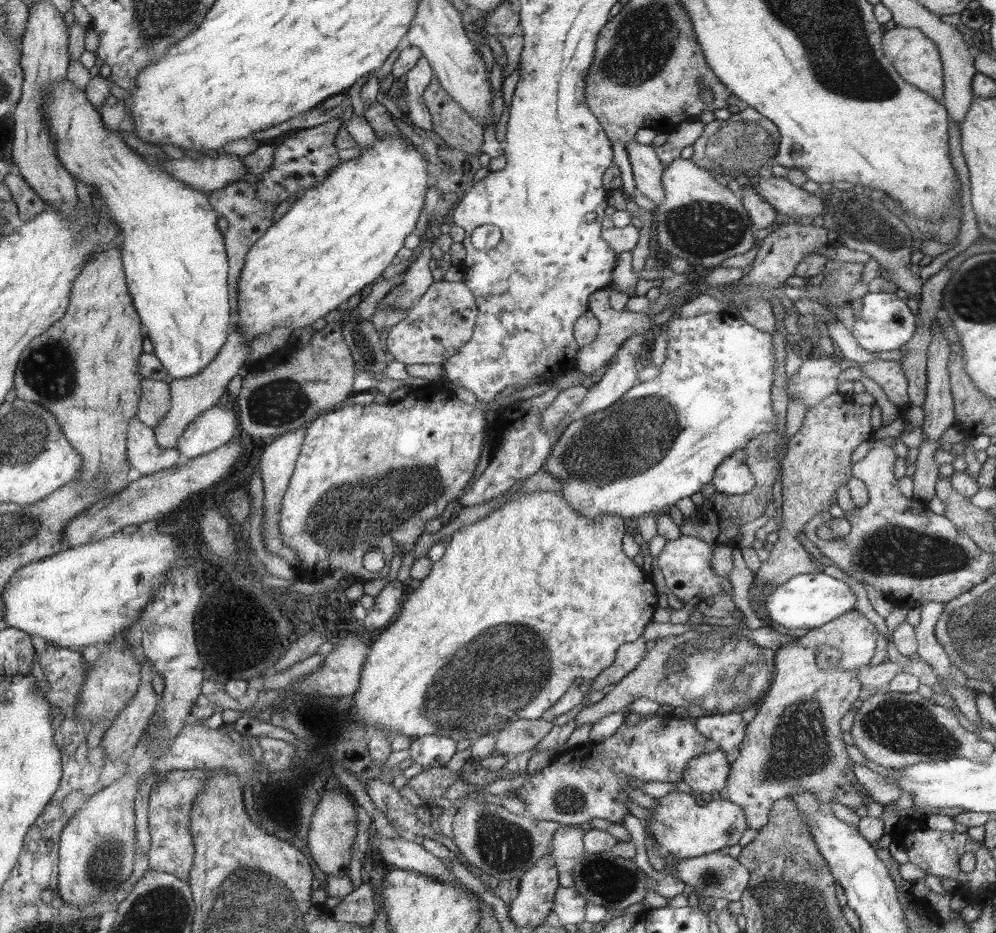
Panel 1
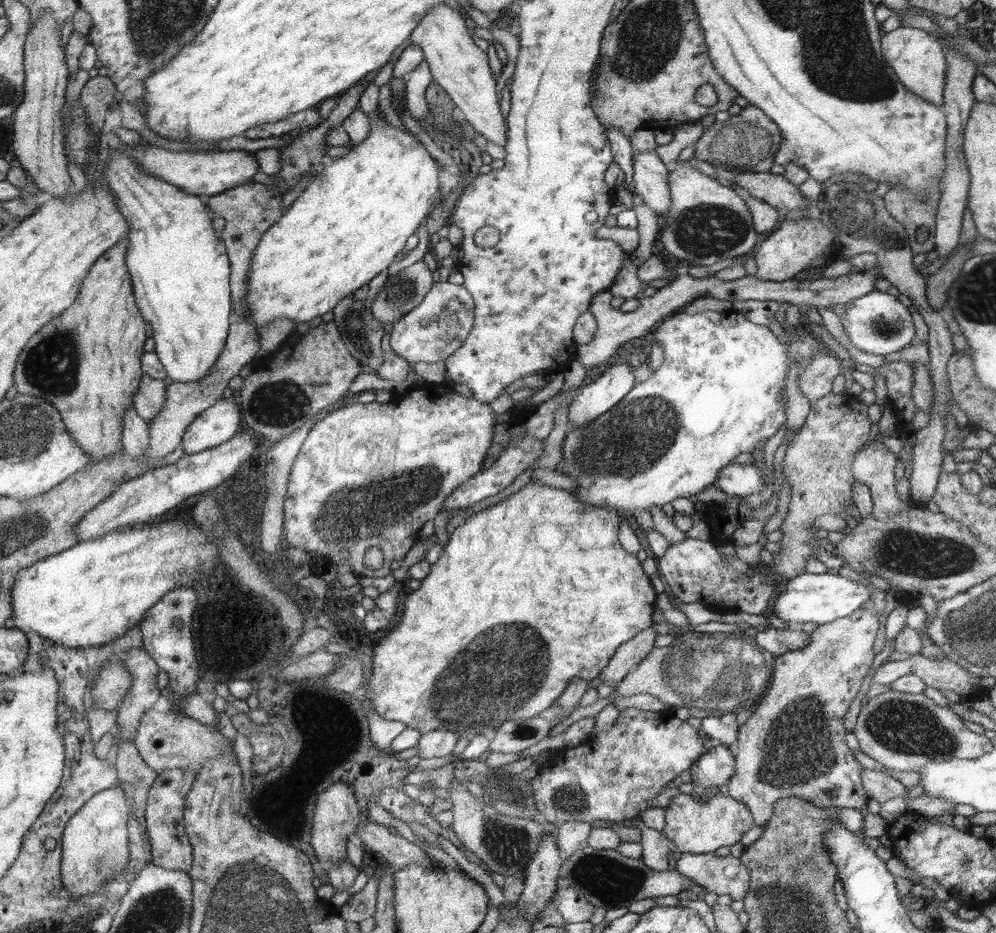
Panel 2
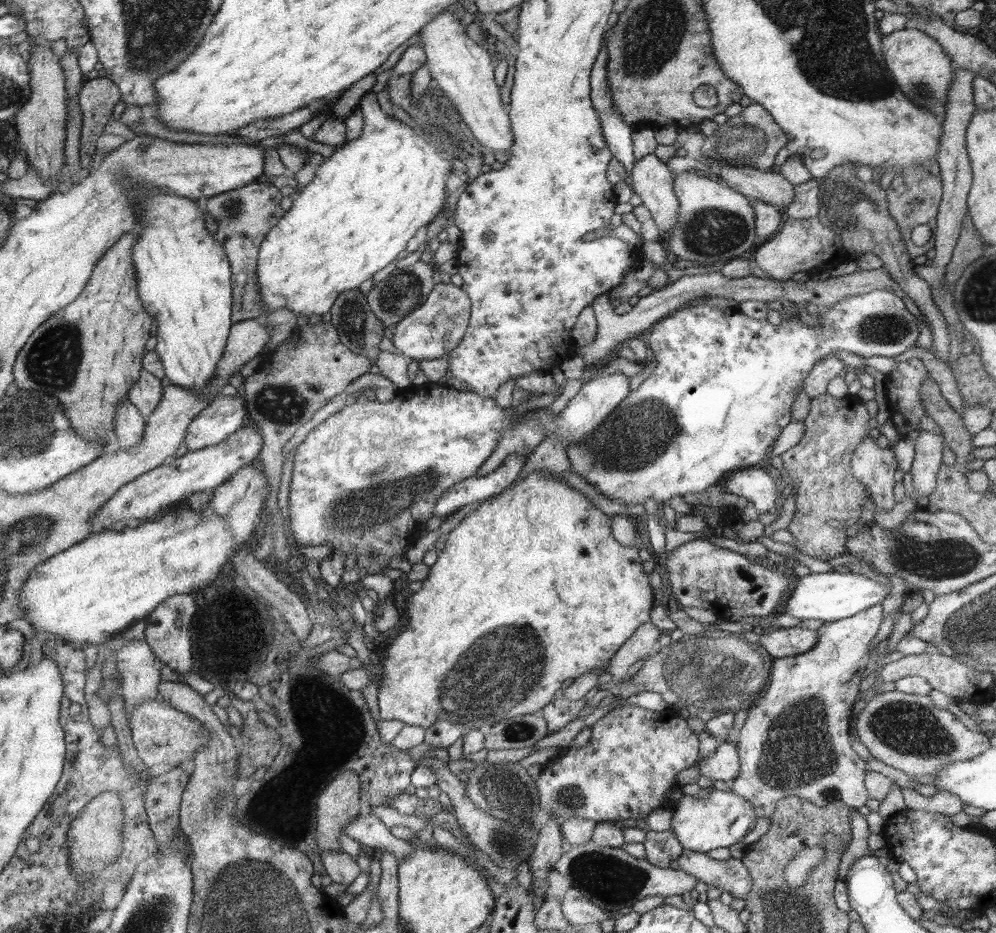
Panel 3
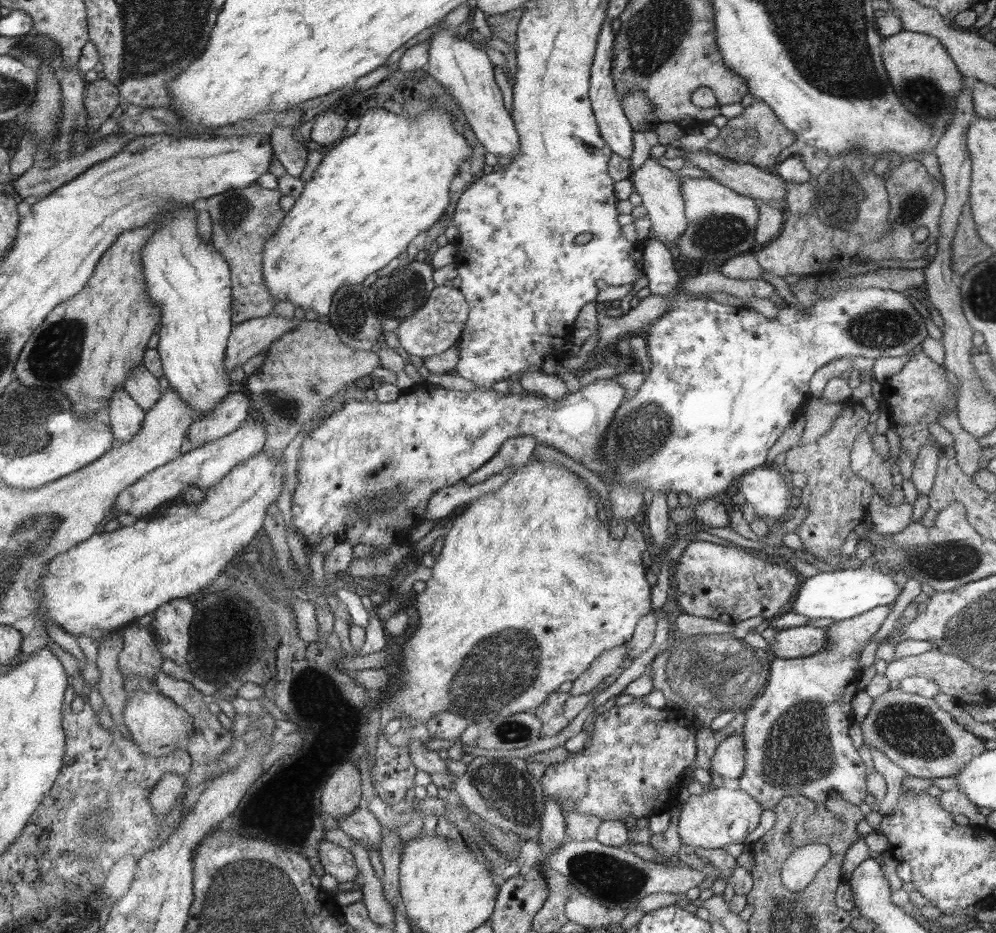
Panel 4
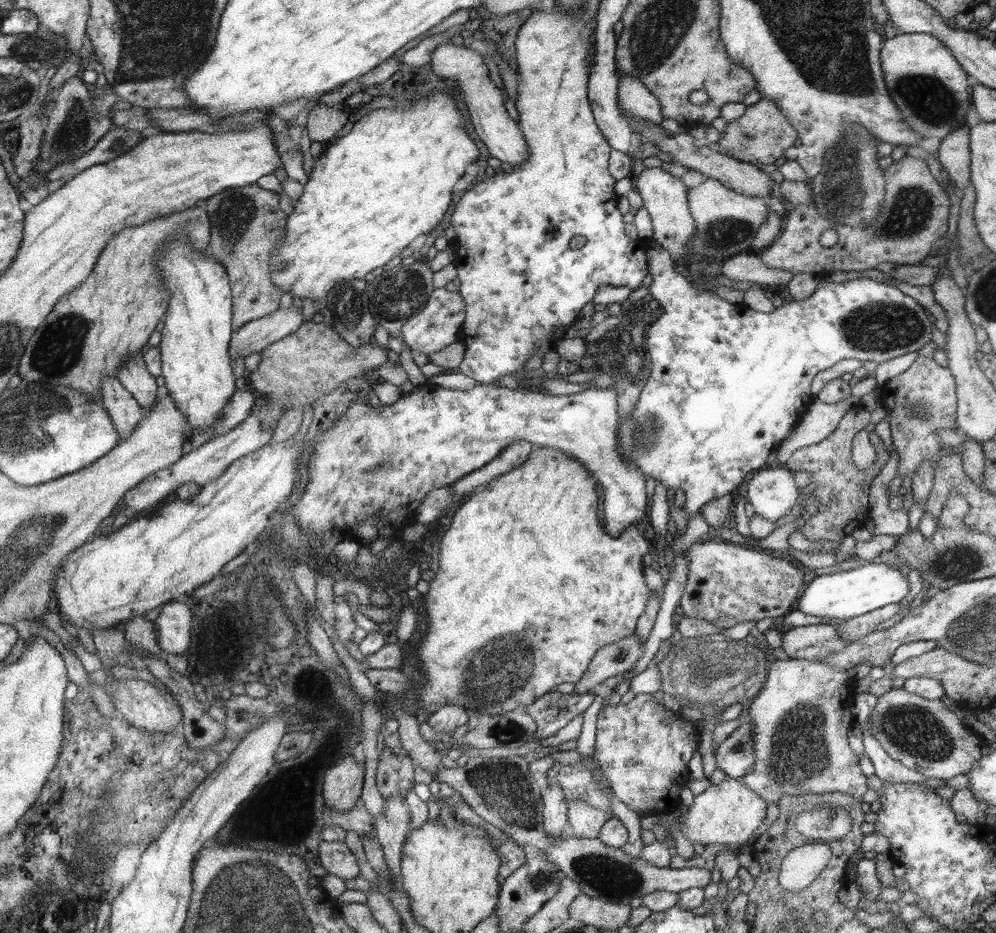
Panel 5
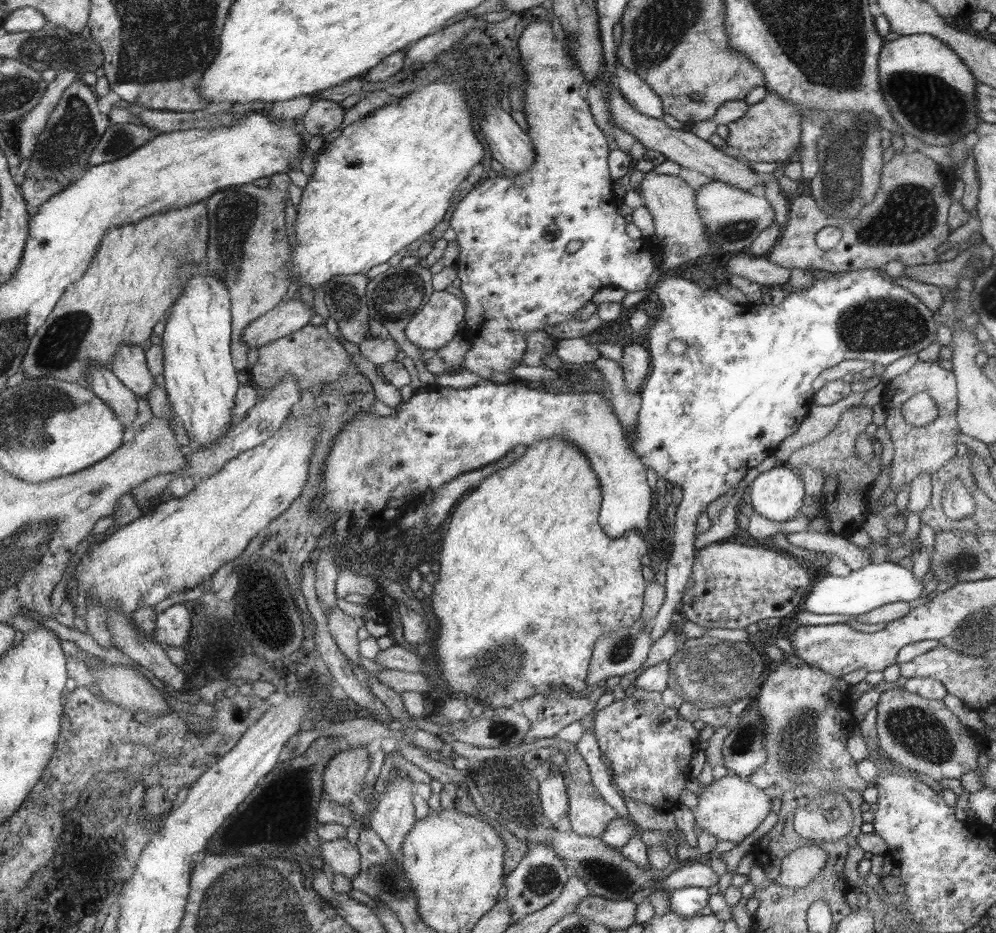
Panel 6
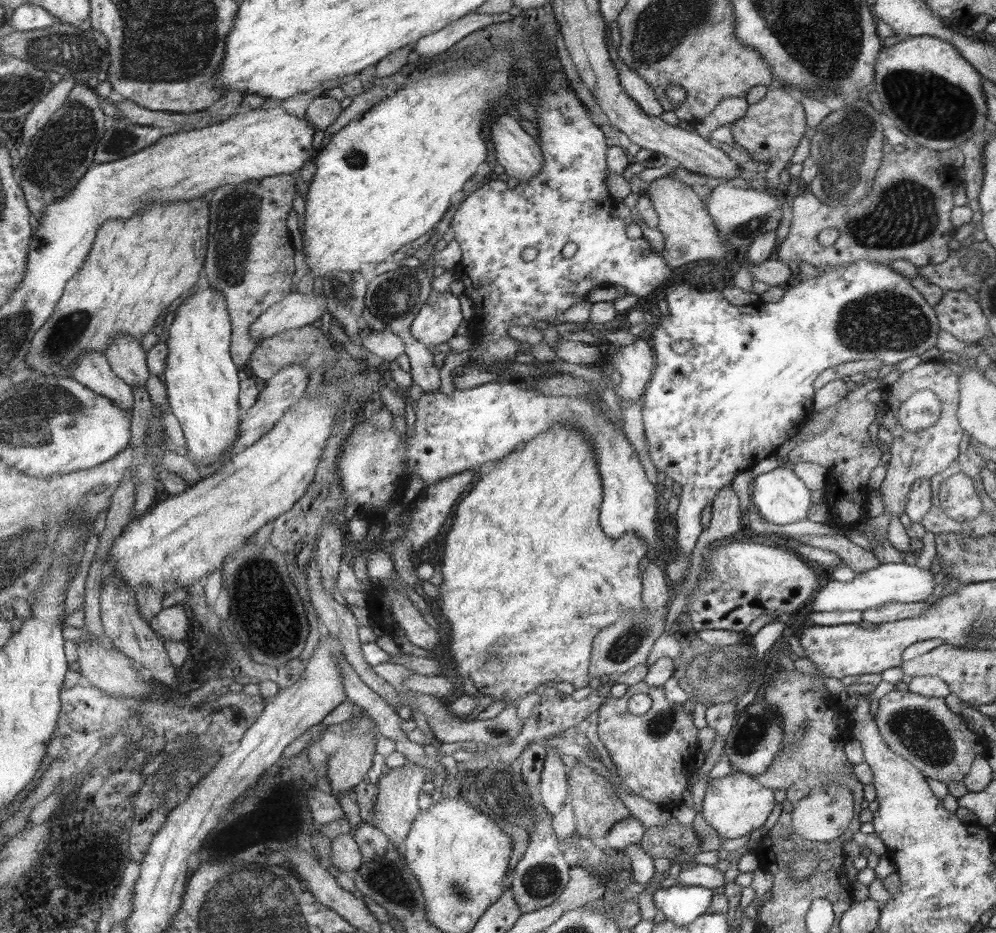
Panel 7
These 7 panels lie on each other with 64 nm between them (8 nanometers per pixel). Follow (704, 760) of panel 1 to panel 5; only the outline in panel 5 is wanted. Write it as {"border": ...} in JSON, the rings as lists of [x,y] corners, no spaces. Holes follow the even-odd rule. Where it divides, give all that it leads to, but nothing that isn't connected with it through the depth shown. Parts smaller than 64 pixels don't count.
{"border":[[[744,721],[715,749],[717,768],[734,779],[742,779],[756,762],[752,723]]]}

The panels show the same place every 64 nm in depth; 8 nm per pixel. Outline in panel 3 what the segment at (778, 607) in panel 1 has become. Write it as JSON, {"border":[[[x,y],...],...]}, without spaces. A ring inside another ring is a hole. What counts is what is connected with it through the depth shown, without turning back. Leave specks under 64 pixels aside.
{"border":[[[831,570],[827,573],[810,573],[804,578],[799,578],[796,582],[796,586],[794,586],[794,590],[792,590],[786,606],[784,606],[784,613],[788,613],[801,621],[814,618],[833,623],[856,616],[866,608],[882,604],[890,592],[890,586],[878,584],[878,582],[874,582],[874,579],[853,571],[838,573]]]}

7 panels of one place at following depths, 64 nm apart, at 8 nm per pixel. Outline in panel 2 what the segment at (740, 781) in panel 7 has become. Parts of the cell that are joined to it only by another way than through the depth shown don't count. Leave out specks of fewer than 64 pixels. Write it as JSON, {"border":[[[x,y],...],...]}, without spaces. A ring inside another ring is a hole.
{"border":[[[681,793],[672,798],[665,810],[666,826],[660,832],[666,834],[669,840],[674,842],[679,854],[709,854],[722,847],[731,847],[741,842],[742,836],[755,826],[755,818],[752,817],[747,805],[735,800],[734,797],[724,796],[722,793],[712,794],[712,798],[709,799],[698,799],[695,795]]]}

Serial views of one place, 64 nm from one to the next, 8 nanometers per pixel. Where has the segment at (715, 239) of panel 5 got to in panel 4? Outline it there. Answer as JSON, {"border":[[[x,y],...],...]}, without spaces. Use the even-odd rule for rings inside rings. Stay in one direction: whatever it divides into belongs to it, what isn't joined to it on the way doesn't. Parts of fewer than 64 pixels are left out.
{"border":[[[692,178],[682,180],[683,197],[686,201],[688,219],[687,230],[679,238],[675,253],[688,258],[710,260],[712,266],[719,267],[738,254],[746,253],[754,244],[754,230],[759,222],[759,203],[753,198],[746,198],[741,193],[722,186],[716,179]]]}

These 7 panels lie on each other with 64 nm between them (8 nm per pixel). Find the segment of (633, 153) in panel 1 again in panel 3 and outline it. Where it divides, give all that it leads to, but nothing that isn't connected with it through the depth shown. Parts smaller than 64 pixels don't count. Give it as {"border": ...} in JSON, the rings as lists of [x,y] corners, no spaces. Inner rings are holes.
{"border":[[[652,153],[636,160],[628,182],[632,192],[640,195],[642,204],[650,210],[661,238],[667,238],[679,220],[680,201],[674,191],[675,173]]]}

